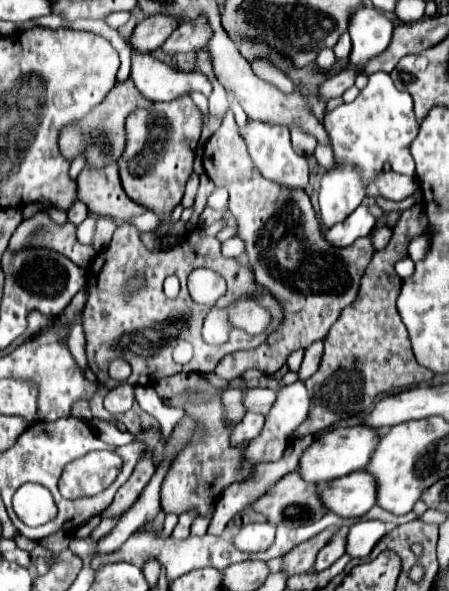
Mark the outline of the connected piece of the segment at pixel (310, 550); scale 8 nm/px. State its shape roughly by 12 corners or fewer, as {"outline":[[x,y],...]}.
{"outline":[[337,527],[291,549],[283,559],[289,575],[315,569],[315,557]]}

